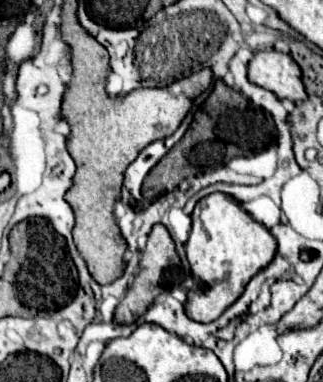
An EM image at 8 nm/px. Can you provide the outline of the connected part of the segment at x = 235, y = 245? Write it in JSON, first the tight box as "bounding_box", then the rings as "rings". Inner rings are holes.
{"bounding_box":[185,193,277,323],"rings":[[[213,193],[199,199],[191,219],[193,225],[185,251],[195,287],[187,291],[185,313],[193,321],[211,323],[241,297],[251,277],[271,263],[277,253],[277,241],[265,225],[257,223],[225,193]]]}

